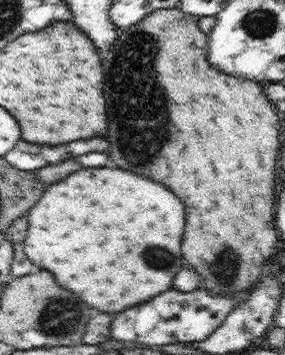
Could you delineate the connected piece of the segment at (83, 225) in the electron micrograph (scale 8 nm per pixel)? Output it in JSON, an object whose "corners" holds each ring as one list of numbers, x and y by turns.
{"corners":[[83,168,51,184,29,213,25,254,33,264,53,272,55,280,83,302,103,312,121,312,170,290,175,274,183,268,181,242,185,208,163,184,121,168]]}

